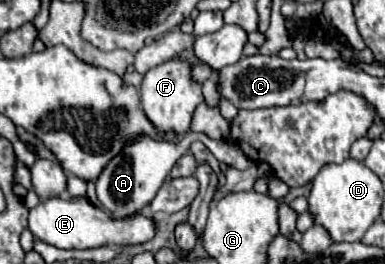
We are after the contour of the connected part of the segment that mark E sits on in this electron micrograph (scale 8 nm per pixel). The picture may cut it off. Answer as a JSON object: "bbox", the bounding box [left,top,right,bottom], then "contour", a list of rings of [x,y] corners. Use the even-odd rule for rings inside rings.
{"bbox":[29,198,155,248],"contour":[[[49,198],[45,202],[41,202],[39,206],[35,206],[29,212],[29,230],[33,232],[35,238],[53,244],[57,248],[97,248],[97,246],[105,246],[105,244],[117,244],[117,246],[125,246],[125,244],[143,244],[147,240],[153,238],[155,234],[155,226],[151,218],[145,218],[141,214],[133,216],[133,218],[125,218],[121,222],[109,218],[109,214],[105,214],[105,210],[93,206],[87,198]]]}

